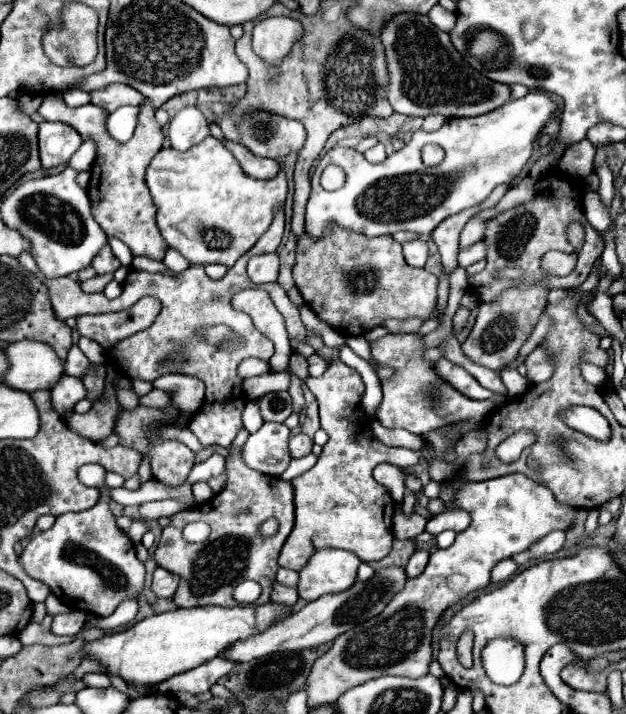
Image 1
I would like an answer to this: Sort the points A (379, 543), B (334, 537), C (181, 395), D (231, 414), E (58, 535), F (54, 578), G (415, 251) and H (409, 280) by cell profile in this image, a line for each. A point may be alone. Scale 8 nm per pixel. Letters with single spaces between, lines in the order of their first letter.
A B
C
D
E F
G
H

